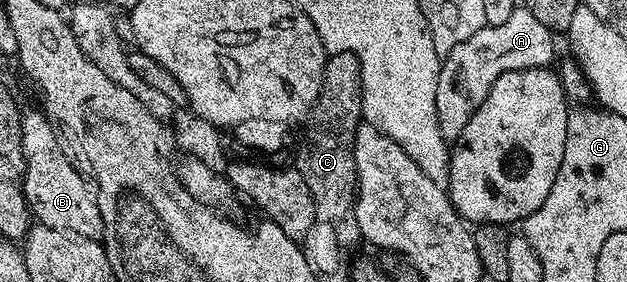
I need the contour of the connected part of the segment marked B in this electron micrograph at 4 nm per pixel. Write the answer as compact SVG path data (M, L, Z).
M39 110L24 111L19 125L23 147L22 168L24 167L21 191L27 197L27 206L34 219L50 228L69 232L72 236L102 237L103 219L92 189L84 173L77 171L69 162L69 158L65 158L47 117Z

